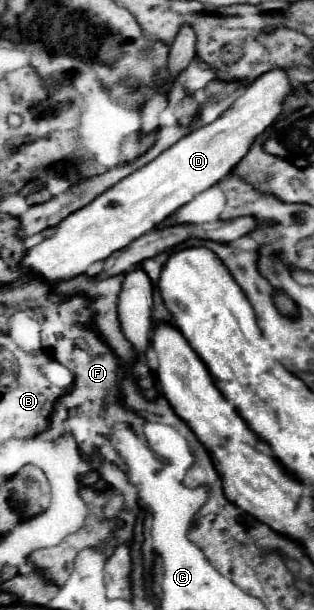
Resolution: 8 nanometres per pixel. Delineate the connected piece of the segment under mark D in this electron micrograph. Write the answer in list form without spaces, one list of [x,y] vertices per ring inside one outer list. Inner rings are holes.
[[[272,69],[264,75],[260,75],[254,83],[250,83],[244,89],[244,93],[214,123],[204,125],[204,127],[192,131],[190,135],[182,137],[176,145],[166,149],[160,157],[156,157],[148,165],[136,169],[132,175],[124,177],[120,183],[116,183],[102,195],[98,195],[86,207],[70,213],[62,223],[58,223],[54,235],[42,239],[38,245],[28,249],[28,253],[22,259],[22,265],[28,265],[36,275],[40,275],[52,283],[66,281],[80,273],[86,273],[94,263],[108,259],[114,251],[124,249],[134,239],[156,229],[166,217],[176,213],[182,205],[190,203],[198,193],[210,189],[212,185],[222,181],[226,175],[230,175],[232,169],[246,157],[246,153],[250,151],[256,137],[260,137],[282,115],[282,105],[290,95],[292,95],[292,83],[284,69]]]

